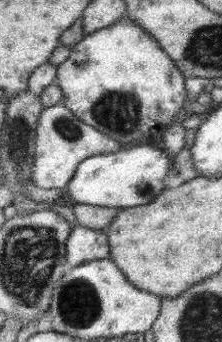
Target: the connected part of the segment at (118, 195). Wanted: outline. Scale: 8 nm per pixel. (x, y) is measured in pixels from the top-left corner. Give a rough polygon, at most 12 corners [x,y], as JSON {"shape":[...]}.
{"shape":[[151,144],[98,154],[67,185],[80,204],[150,204],[174,166]]}

